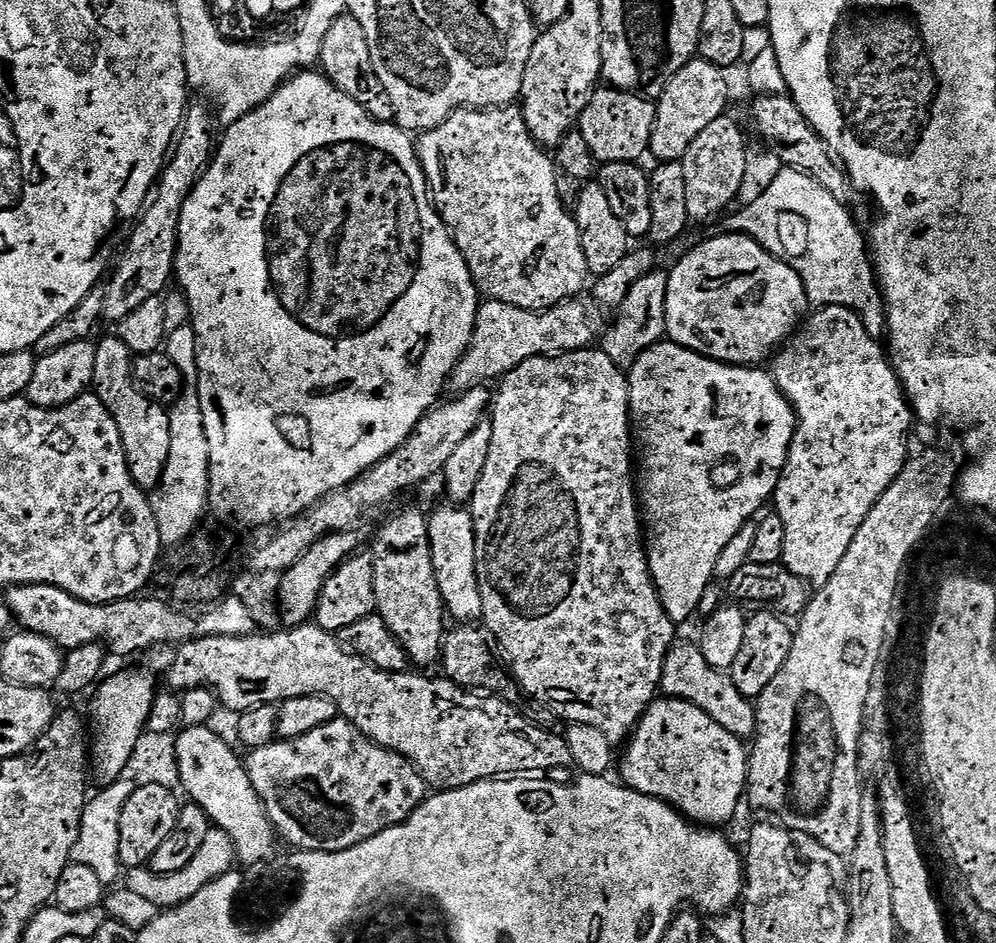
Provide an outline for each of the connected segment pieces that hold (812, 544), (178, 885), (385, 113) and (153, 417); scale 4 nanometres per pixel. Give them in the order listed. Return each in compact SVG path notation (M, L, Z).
M826 306L816 308L803 321L799 331L791 337L790 342L785 343L775 353L774 359L771 361L773 364L770 364L770 371L776 380L776 385L780 388L781 394L791 402L792 409L796 412L796 433L792 436L788 447L788 457L774 493L775 515L780 516L782 523L786 526L786 542L782 545L784 555L782 563L785 568L790 570L790 574L804 580L816 590L824 588L826 582L830 582L830 578L834 578L834 570L838 570L842 558L846 558L846 550L850 550L850 542L854 542L854 534L858 534L858 526L862 526L866 514L870 514L870 510L876 505L878 498L882 498L882 494L892 485L894 478L898 478L908 457L910 447L908 431L911 430L912 424L914 425L914 413L908 403L908 397L904 395L904 389L900 387L900 382L896 378L896 371L892 369L889 353L885 351L882 344L882 349L880 349L880 344L881 341L866 330L858 313L842 306Z
M213 827L206 842L202 842L202 847L198 849L198 854L182 870L174 870L174 874L158 874L151 868L145 866L142 868L130 868L123 873L122 884L132 891L146 898L149 902L154 902L157 910L167 910L176 908L182 902L194 898L198 890L210 886L218 878L222 878L228 871L232 870L237 863L236 847L228 834L220 828Z
M342 15L330 27L326 38L322 39L321 54L318 61L323 75L327 76L346 98L354 98L370 118L383 124L391 124L396 119L394 102L390 102L390 94L386 94L386 86L374 74L374 61L370 59L370 42L366 42L366 33L362 30L362 22L350 15Z
M112 334L96 344L94 354L94 374L91 391L110 410L118 426L120 441L126 454L126 466L139 488L155 490L160 485L162 474L166 470L166 458L170 456L170 418L169 409L163 404L156 404L136 384L132 373L134 354Z

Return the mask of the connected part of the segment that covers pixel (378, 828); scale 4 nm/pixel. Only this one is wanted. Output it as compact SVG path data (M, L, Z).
M337 718L332 720L326 726L318 726L318 730L310 730L310 734L306 734L302 738L294 738L293 740L277 739L275 744L270 746L262 746L261 748L253 748L247 753L246 767L248 777L254 786L254 790L258 794L258 798L262 802L262 806L266 810L268 820L272 823L272 827L279 839L284 840L288 844L293 844L296 848L301 848L301 853L325 853L337 852L338 850L350 850L354 846L358 846L362 842L366 842L370 838L374 838L378 834L382 834L382 830L398 826L406 818L410 818L410 814L414 814L414 810L418 805L423 804L429 795L430 789L425 784L422 777L418 774L418 770L404 756L399 756L396 752L386 750L382 746L378 746L373 740L363 736L358 729L353 726L349 720Z

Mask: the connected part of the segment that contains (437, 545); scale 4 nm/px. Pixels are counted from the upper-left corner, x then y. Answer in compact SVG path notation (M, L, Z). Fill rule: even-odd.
M447 506L428 516L430 550L434 562L434 578L442 594L444 611L464 626L472 626L483 617L482 590L478 590L476 573L476 531L471 511L464 506Z

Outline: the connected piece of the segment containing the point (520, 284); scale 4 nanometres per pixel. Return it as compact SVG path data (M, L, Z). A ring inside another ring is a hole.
M519 107L461 108L459 112L454 112L450 118L446 118L446 122L442 122L437 128L431 128L429 132L425 132L419 137L418 155L424 176L428 180L428 191L433 205L444 219L448 231L452 233L452 241L458 246L481 297L506 302L510 306L518 306L522 310L543 312L546 308L553 308L554 305L561 304L563 300L579 297L580 291L584 287L584 291L589 287L590 273L586 266L586 254L582 254L582 238L578 234L575 215L569 211L563 198L558 194L556 165L553 157L532 137L526 126L524 113Z

